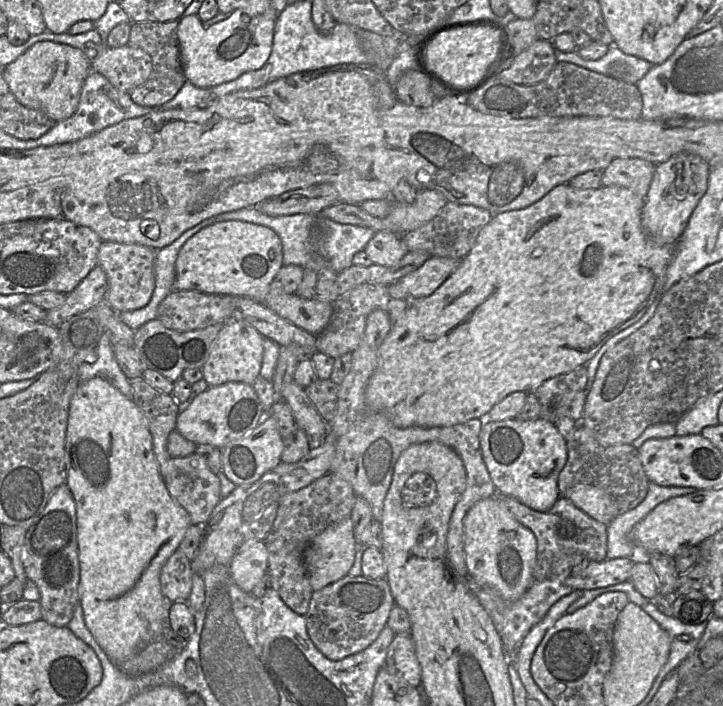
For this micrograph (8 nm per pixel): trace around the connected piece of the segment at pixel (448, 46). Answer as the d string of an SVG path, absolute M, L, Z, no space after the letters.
M462 27L439 33L420 48L419 57L427 70L452 88L464 88L476 83L487 66L495 59L499 47L499 33L487 27Z

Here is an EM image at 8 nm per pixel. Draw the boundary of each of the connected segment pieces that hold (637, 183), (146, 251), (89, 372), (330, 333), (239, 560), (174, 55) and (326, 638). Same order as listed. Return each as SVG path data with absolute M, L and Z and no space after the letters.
M615 159L603 170L601 184L625 187L645 200L655 169L656 164L644 159Z
M102 242L97 254L97 265L100 266L107 278L107 292L105 301L118 313L132 311L146 306L155 288L154 262L156 251L139 244L124 244L116 242Z
M105 333L100 337L96 346L96 360L93 363L85 361L78 368L79 383L94 377L103 378L133 401L132 386L118 366L113 345Z
M364 283L340 294L332 302L332 314L327 326L321 333L315 335L316 351L333 359L353 352L363 338L368 314L375 309L386 311L391 323L395 322L407 307L409 300L391 297L388 285Z
M248 540L228 564L230 575L244 592L251 593L267 572L267 550L263 541Z
M177 19L167 22L132 22L127 45L145 51L152 62L148 79L130 92L130 97L135 104L146 107L162 105L171 100L185 83L177 38L178 24Z
M345 576L336 582L313 591L307 613L304 615L309 638L328 659L338 661L363 651L387 626L395 602L385 578Z

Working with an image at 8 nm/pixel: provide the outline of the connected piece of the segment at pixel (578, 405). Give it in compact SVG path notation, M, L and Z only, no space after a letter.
M580 366L543 382L533 391L540 404L540 417L554 423L566 416L580 423L587 397L587 370Z

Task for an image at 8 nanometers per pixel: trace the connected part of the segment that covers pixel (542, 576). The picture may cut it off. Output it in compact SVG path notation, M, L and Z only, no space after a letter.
M497 491L495 496L501 499L520 524L527 527L535 535L534 581L543 581L550 575L552 562L557 554L580 553L595 562L607 559L607 525L591 518L565 497L560 497L549 511L538 512L513 497L500 495Z

